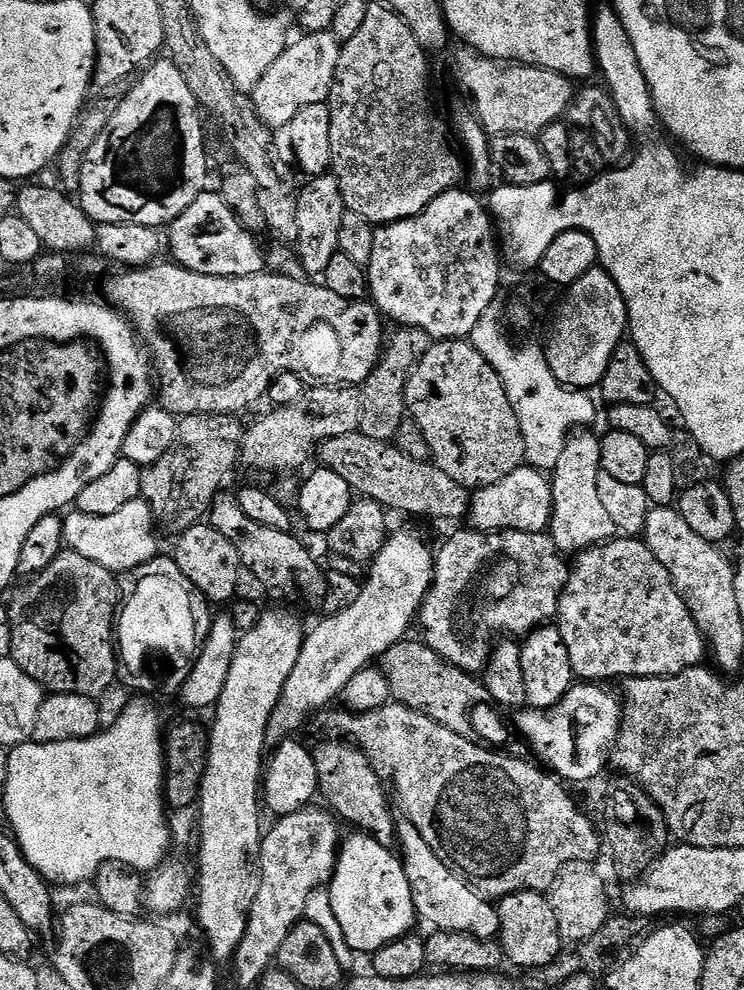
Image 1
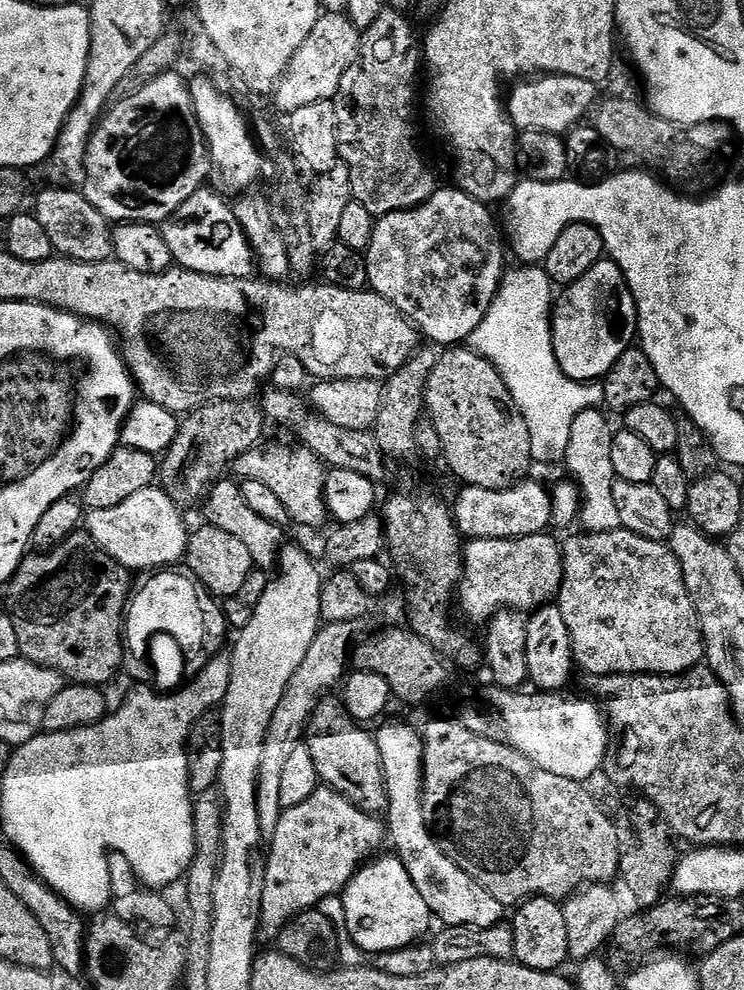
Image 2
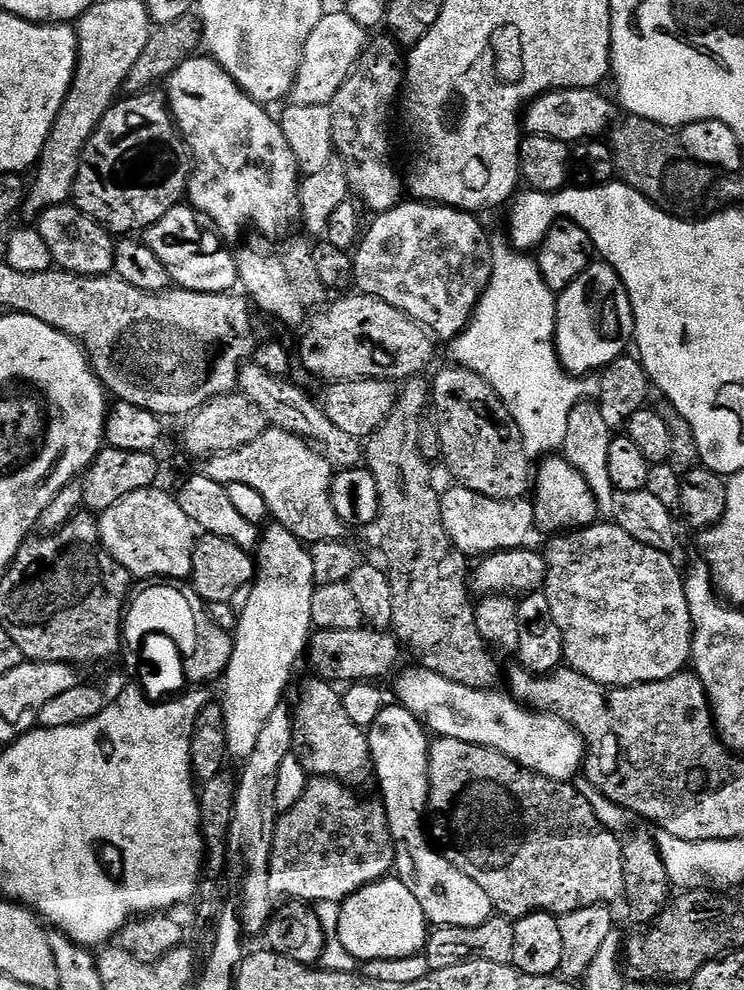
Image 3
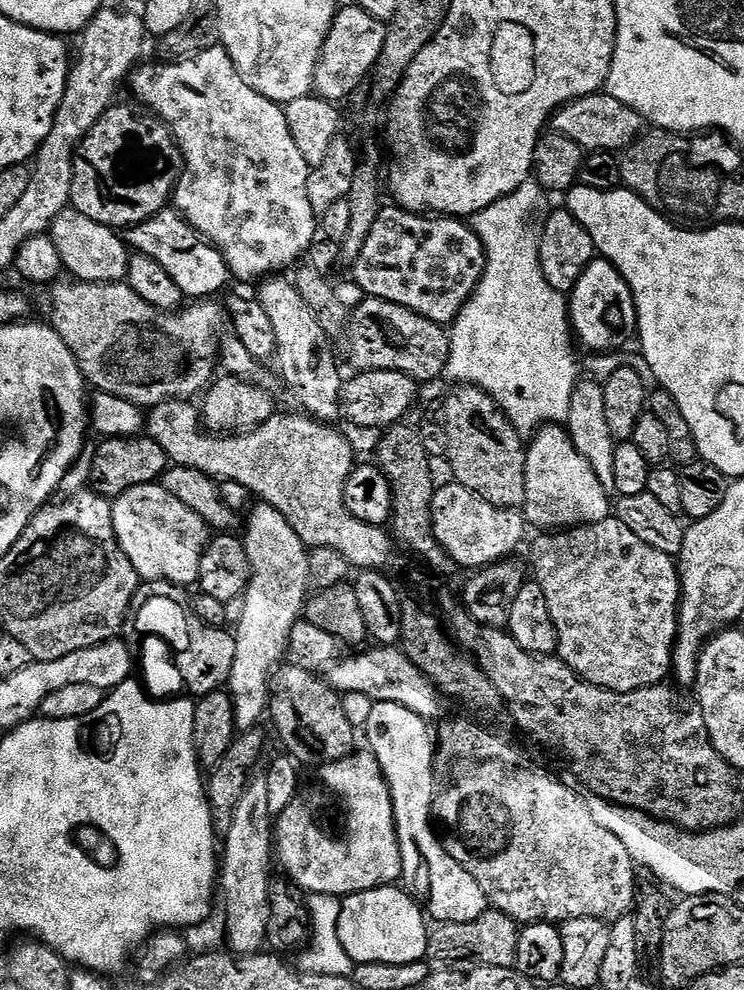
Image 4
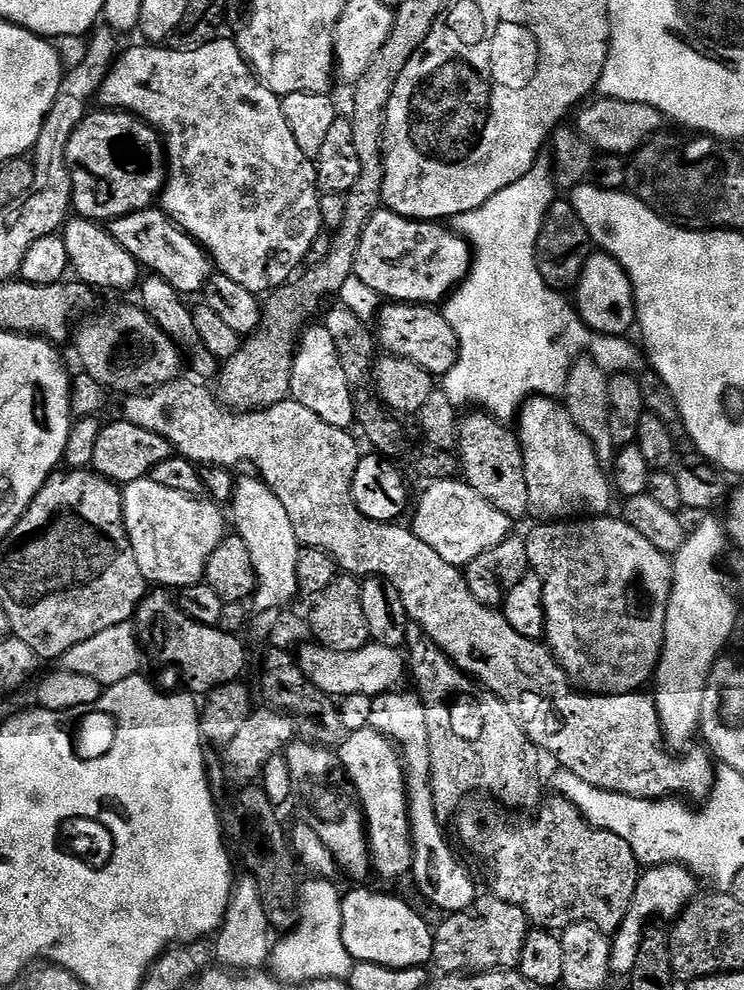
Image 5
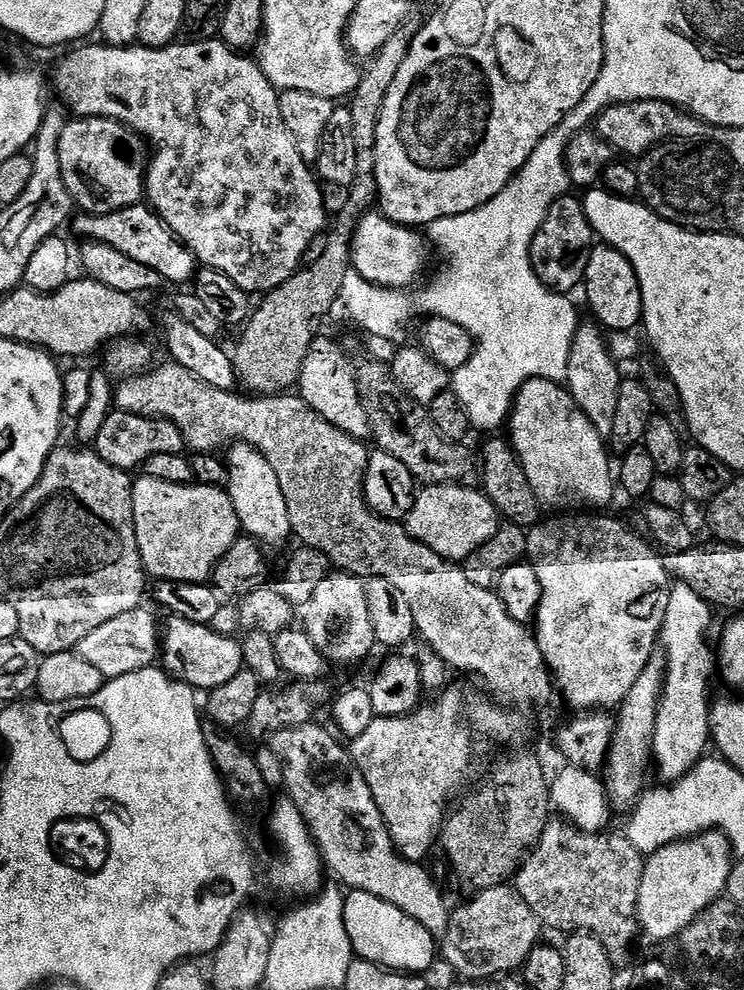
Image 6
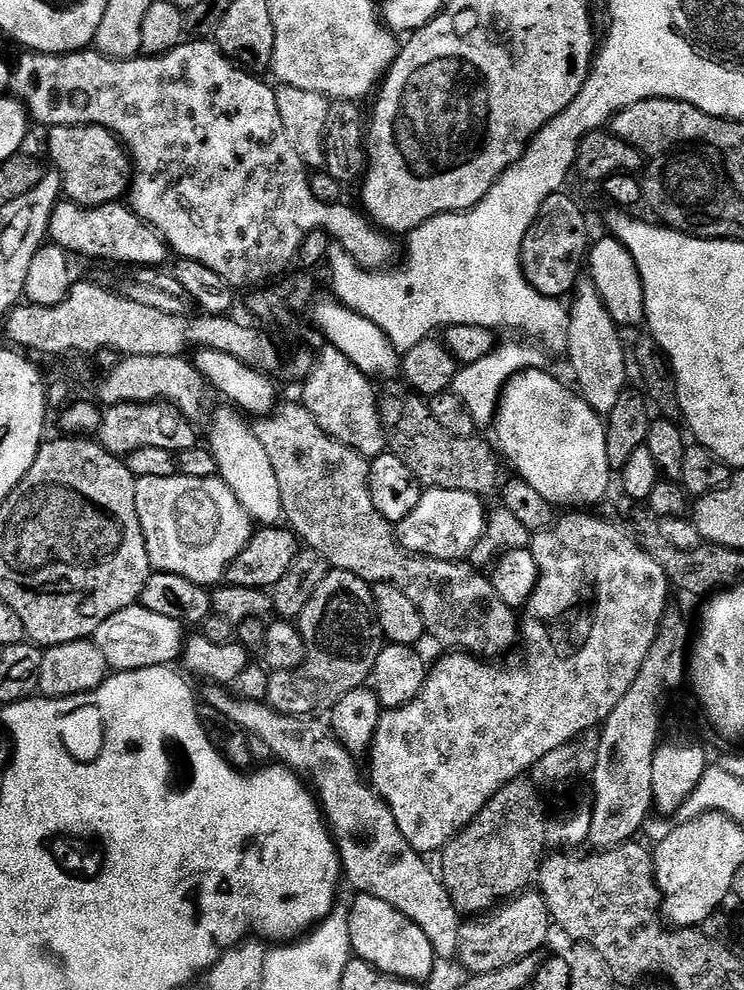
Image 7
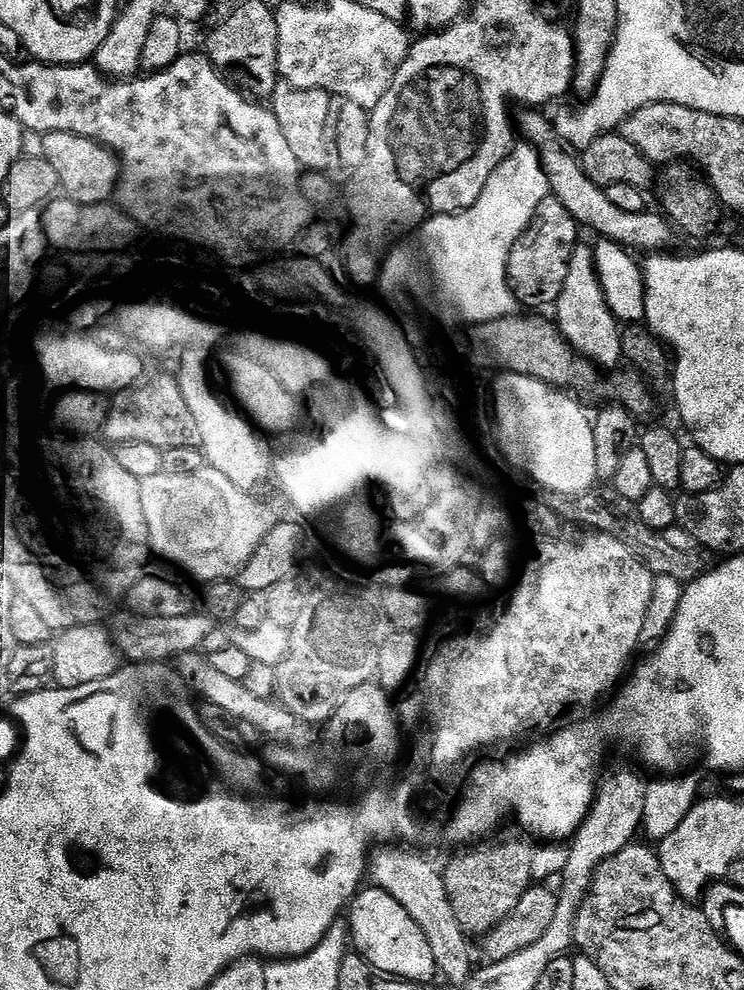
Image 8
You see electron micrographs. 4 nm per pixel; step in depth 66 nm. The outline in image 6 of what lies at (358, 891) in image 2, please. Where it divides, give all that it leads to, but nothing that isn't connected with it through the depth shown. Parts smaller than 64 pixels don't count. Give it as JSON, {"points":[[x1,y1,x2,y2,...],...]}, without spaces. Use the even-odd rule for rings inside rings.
{"points":[[349,891,344,898,346,934,350,934,353,953,359,959,369,960,393,972,427,973,428,967,438,960,438,940,430,930,410,918,394,905,372,894]]}

